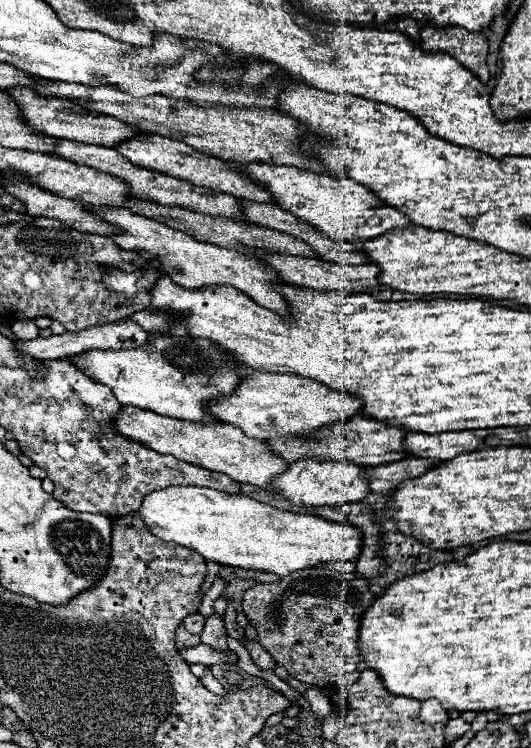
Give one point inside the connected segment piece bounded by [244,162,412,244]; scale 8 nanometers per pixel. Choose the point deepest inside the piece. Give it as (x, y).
(344, 210)

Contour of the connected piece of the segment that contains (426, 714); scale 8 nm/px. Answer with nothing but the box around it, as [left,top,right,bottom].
[420,700,450,724]

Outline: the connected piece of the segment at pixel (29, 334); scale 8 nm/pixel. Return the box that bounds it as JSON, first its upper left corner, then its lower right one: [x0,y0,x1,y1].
[12,320,38,340]

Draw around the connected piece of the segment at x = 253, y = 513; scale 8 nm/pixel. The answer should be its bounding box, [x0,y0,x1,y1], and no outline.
[138,486,362,576]

